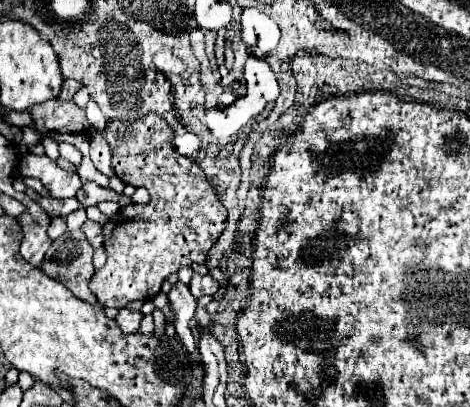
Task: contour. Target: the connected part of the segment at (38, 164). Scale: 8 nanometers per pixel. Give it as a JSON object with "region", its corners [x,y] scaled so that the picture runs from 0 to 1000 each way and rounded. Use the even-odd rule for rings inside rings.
{"region":[[[60,376],[43,400],[43,425],[51,435],[85,440],[94,450],[94,459],[106,464],[106,479],[123,484],[123,489],[157,484],[166,474],[166,464],[174,459],[174,440],[166,435],[166,425],[149,425],[149,420],[128,415],[98,381],[81,386],[72,376]]]}

